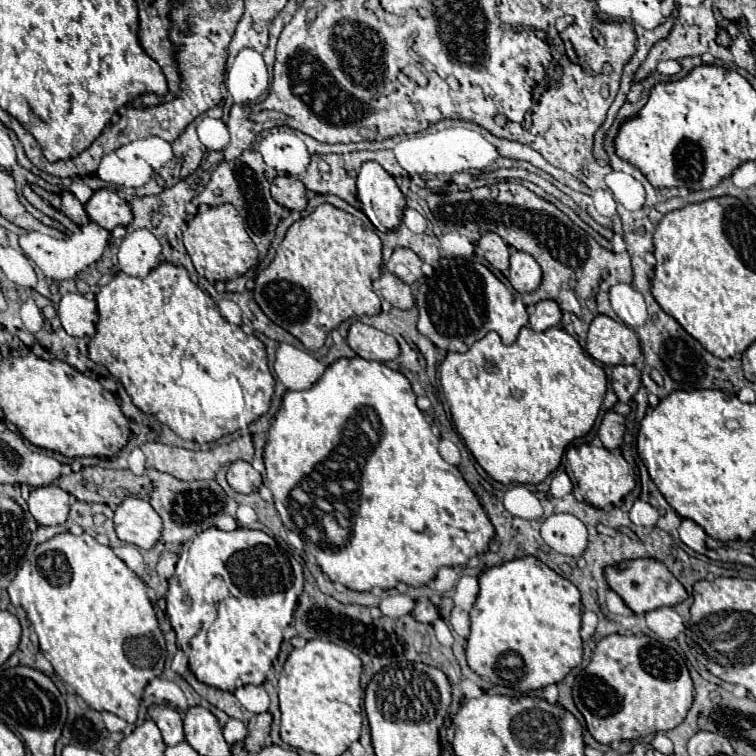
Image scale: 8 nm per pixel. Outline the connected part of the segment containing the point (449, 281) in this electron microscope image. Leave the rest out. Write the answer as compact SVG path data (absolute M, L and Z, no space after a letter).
M440 259L436 275L420 285L416 307L418 331L446 353L464 353L488 331L496 331L504 345L512 345L518 331L528 325L528 313L522 299L496 279L488 267L468 259Z

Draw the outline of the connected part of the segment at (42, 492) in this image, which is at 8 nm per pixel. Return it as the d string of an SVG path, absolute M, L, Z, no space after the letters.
M58 485L36 487L28 497L28 509L40 525L60 525L68 517L70 495Z

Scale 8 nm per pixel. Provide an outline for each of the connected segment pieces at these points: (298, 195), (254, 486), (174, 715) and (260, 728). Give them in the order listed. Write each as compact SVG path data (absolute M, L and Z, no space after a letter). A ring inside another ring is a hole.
M278 175L272 181L272 199L292 211L304 211L308 197L306 197L306 187L302 185L302 181L298 181L296 177L290 175Z
M234 461L228 467L226 479L228 479L230 487L234 491L238 491L238 493L254 493L262 485L260 473L250 463L246 463L246 461Z
M152 705L148 707L148 715L152 721L158 725L162 739L168 747L178 745L184 741L184 731L182 731L182 719L178 711L170 705Z
M260 713L260 715L254 715L248 723L248 737L246 737L246 751L250 755L258 753L266 739L268 739L268 733L270 733L270 723L272 723L272 715L270 713Z

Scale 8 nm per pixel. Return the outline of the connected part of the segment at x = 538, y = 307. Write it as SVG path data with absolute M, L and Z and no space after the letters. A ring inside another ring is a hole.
M552 299L538 301L534 305L532 315L530 315L530 327L534 331L546 331L550 327L558 327L560 325L560 317L562 317L562 311L560 311L556 301L552 301Z

